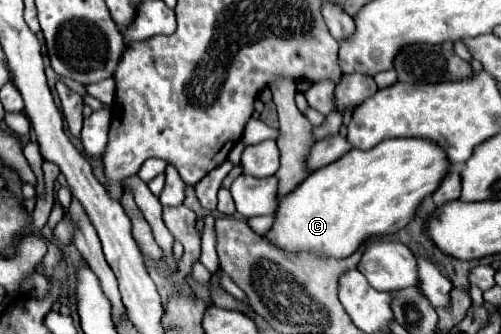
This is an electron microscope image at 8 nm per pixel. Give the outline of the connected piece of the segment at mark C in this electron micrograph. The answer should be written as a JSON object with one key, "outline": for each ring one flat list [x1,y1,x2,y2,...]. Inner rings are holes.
{"outline":[[391,138,371,150,353,148,333,164,319,168,303,180,303,186,299,186,283,206,279,206,279,214,275,216,275,224,267,232,267,238,291,252,315,250,331,258,347,258,369,236,393,234,405,228,415,218,421,202,439,188,449,170,451,162,447,160,445,150,425,138]]}

